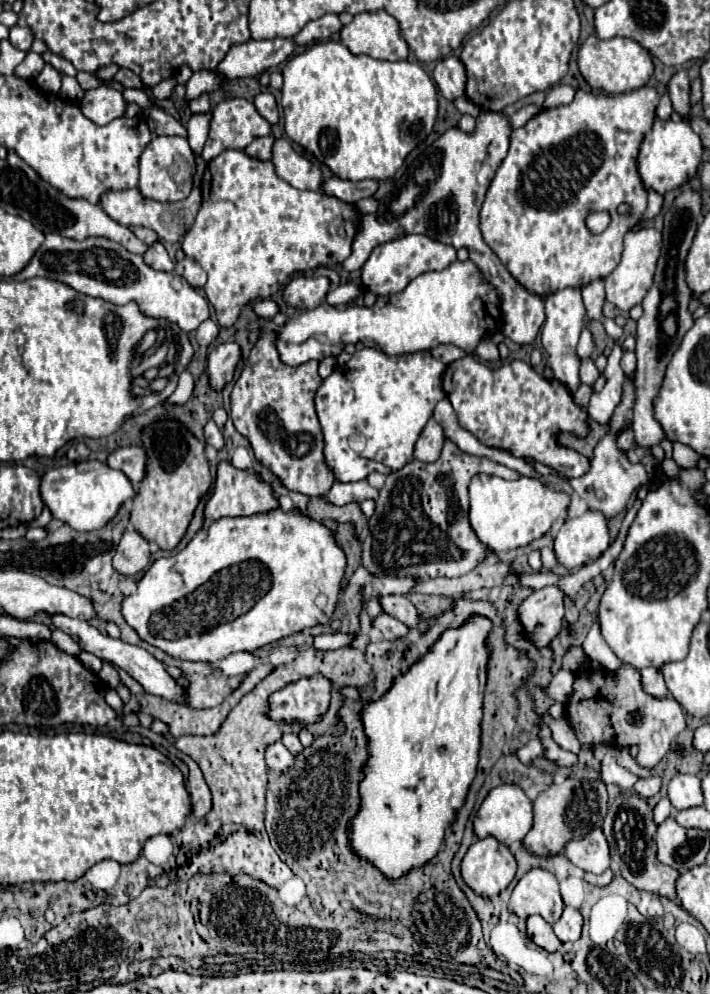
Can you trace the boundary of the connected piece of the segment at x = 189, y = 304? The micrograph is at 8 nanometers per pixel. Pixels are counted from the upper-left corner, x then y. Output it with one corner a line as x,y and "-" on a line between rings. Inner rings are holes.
56,233
46,235
44,243
40,245
32,261
10,279
26,281
32,277
48,277
62,281
84,295
104,297
114,305
126,305
128,301
136,301
142,313
148,313
150,317
168,319
188,333
210,317
208,299
200,295
194,287
190,287
182,277
178,277
176,273
154,271
152,267
144,265
140,255
128,253
122,245
116,245
114,241
108,241
104,237
88,237
84,241
72,241
-
112,269
116,269
116,273
108,273

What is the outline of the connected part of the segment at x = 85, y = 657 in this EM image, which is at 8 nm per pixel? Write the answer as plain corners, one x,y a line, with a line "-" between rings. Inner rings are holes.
82,651
78,657
80,657
82,665
84,665
86,669
90,669
92,673
98,673
98,671
100,671
100,667
102,667
102,659
98,659
96,655
92,655
92,653
88,653
88,651

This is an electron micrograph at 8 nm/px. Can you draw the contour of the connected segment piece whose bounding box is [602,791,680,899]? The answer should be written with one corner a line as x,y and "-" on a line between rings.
622,791
616,797
616,801
610,805
610,811
604,819
602,829
604,829
604,835
608,837
612,859
620,865
622,877
628,883
632,883
636,889
650,891
666,899
676,899
676,879
680,873
668,865
662,865
656,859
656,845
654,845
656,825
652,821
652,809
648,807
646,799
638,795
628,795

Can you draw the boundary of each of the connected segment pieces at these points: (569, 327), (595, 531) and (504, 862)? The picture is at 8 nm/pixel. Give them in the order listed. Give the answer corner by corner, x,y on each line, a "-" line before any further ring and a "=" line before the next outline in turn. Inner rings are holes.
562,289
546,297
546,321
542,325
542,347
548,353
548,367
552,369
554,379
560,381
572,393
580,385
580,377
578,377
580,357
576,355
576,343
584,327
584,317
586,317
586,309
582,303
580,289
=
586,511
582,517
566,519
554,537
554,553
568,569
596,561
610,543
608,521
602,513
=
494,837
470,845
462,859
462,879
480,897
498,897
516,873
514,855

